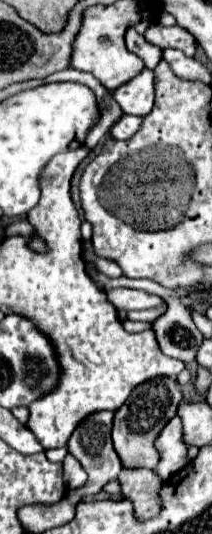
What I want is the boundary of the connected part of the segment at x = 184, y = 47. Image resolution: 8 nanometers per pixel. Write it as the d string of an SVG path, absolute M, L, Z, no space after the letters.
M153 21L145 31L145 39L161 49L171 47L171 49L183 51L187 57L195 55L195 37L179 25L163 27L159 21Z

